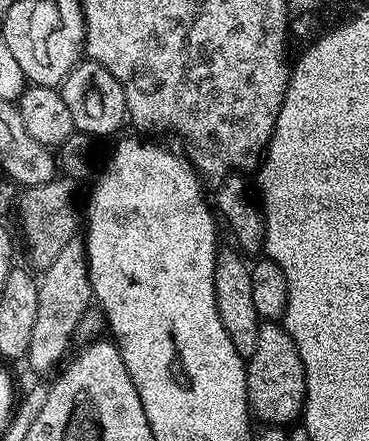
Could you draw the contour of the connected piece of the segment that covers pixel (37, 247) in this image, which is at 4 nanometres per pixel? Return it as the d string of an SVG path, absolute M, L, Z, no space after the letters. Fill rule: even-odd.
M55 177L46 184L23 188L24 196L20 199L20 223L24 229L24 243L28 246L27 262L33 268L48 267L50 261L54 261L54 257L62 253L66 241L77 238L76 187L78 183L75 179Z

